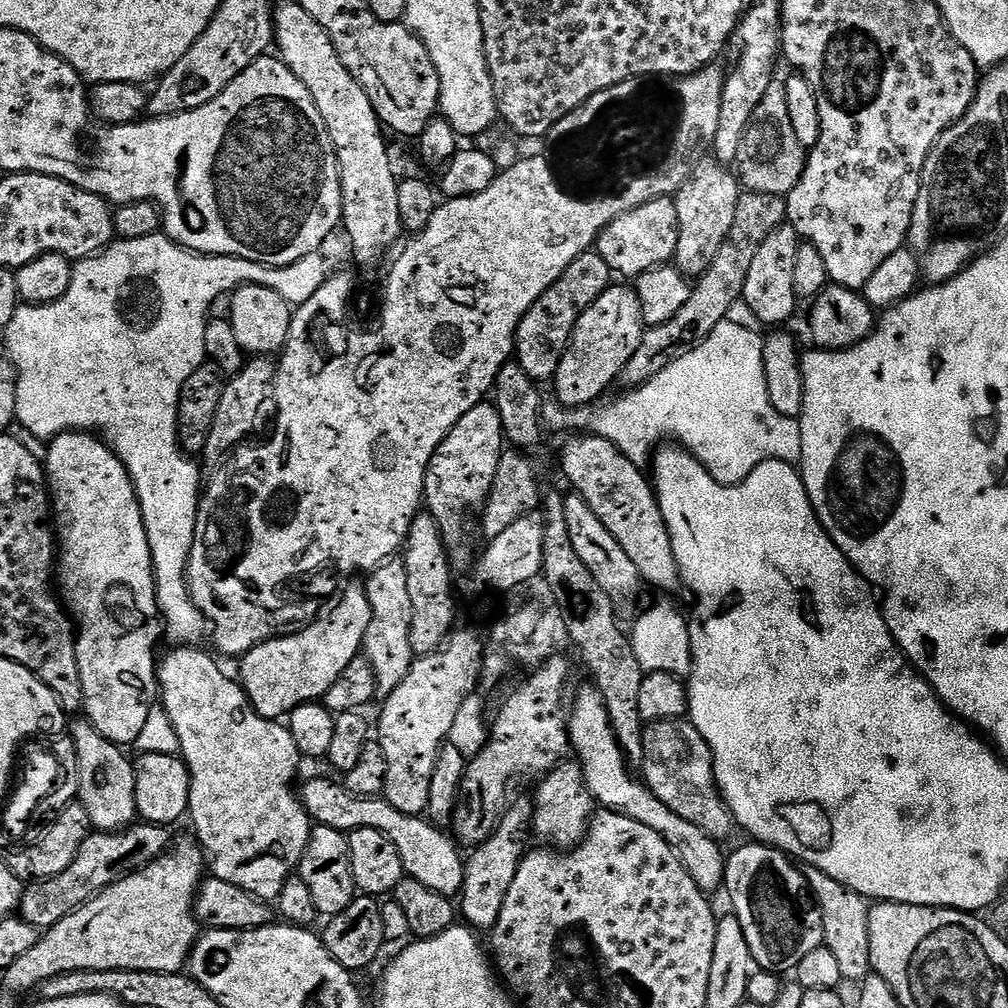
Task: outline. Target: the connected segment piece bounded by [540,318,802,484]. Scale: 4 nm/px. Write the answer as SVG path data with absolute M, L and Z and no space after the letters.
M729 318L718 322L718 326L714 326L714 330L701 344L695 344L689 352L684 352L674 362L670 362L670 366L666 366L666 370L654 374L654 378L650 378L650 382L639 384L636 388L629 388L621 391L621 396L617 400L612 400L609 404L605 402L595 404L584 404L581 408L568 408L561 400L555 398L544 398L540 402L540 427L545 433L548 432L564 432L567 428L576 428L581 433L591 433L593 436L601 436L606 438L606 442L610 442L614 446L618 446L618 450L622 454L626 454L626 458L630 458L630 462L641 466L647 465L651 461L657 448L661 447L665 442L675 442L684 451L692 453L700 463L706 466L706 470L711 474L719 484L741 484L754 469L762 462L767 460L781 460L787 464L799 465L802 458L802 434L800 433L799 419L791 416L783 416L778 414L778 410L774 410L774 406L770 406L770 394L766 390L766 370L764 369L764 342L765 337L759 336L755 332L755 327L747 328L744 324L739 324L735 318Z

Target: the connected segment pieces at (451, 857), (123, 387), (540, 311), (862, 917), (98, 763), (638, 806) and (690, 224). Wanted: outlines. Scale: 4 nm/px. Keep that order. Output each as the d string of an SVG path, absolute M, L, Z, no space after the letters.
M332 780L310 781L304 792L302 788L302 803L316 824L330 826L345 834L359 828L369 828L386 834L386 838L390 838L390 842L398 846L398 854L402 854L402 866L407 879L422 882L422 886L435 890L437 894L449 898L459 897L464 885L465 857L460 857L461 849L457 841L445 829L437 828L431 820L424 816L402 814L383 798L350 794L344 789L343 783L336 781L335 784Z
M163 234L147 236L146 238L130 238L129 240L117 239L102 251L94 256L88 256L85 260L75 261L72 277L70 278L70 290L62 294L49 304L26 304L21 303L20 308L10 318L10 322L2 329L2 343L8 348L8 353L12 359L12 365L16 367L16 420L32 436L37 436L43 442L51 441L53 436L61 436L69 430L99 430L102 439L109 445L116 456L126 466L130 478L134 482L134 490L138 494L138 502L142 510L142 518L146 526L146 538L150 542L150 554L152 555L152 569L156 579L156 604L160 607L160 619L163 631L173 641L176 646L196 646L201 643L200 639L206 636L206 621L200 611L194 606L192 595L188 593L188 559L190 550L194 546L194 530L196 529L196 519L200 509L200 498L202 495L202 480L200 484L201 465L195 464L193 457L185 452L180 446L180 435L178 434L178 402L180 401L180 391L182 386L186 386L186 378L194 374L208 360L206 354L206 326L210 319L208 311L212 308L212 303L220 295L231 294L243 284L257 284L266 286L270 290L278 290L282 298L293 306L305 304L313 294L318 291L318 286L322 286L330 275L328 264L323 260L320 252L306 254L306 258L298 258L298 262L290 262L290 266L281 268L271 268L269 264L259 264L250 262L246 258L237 256L205 256L203 252L189 252L181 244L171 240Z
M589 250L574 258L574 262L566 266L562 278L558 278L558 282L554 282L554 286L550 286L550 290L546 290L546 294L542 294L542 298L538 298L530 310L526 310L516 331L514 360L522 366L522 370L526 370L531 380L543 382L555 377L558 362L574 334L578 318L608 289L613 280L614 273L610 266L606 266L596 251Z
M804 864L802 871L808 889L815 896L822 914L822 930L824 931L823 947L834 954L838 967L842 970L842 981L859 982L865 980L872 972L870 962L870 904L862 894L850 890L850 886L842 886L842 882L830 878L830 874L822 874L814 866Z
M87 718L71 721L70 735L74 738L74 750L78 750L78 803L86 806L93 829L101 832L118 832L137 819L136 770L133 761L123 747L110 742Z
M595 686L582 689L577 696L575 693L571 701L568 713L568 743L574 756L576 752L575 759L584 771L586 786L590 790L593 801L600 808L608 808L611 812L617 812L626 818L634 818L634 822L642 822L642 826L650 826L654 834L662 834L662 838L686 866L690 878L694 878L696 885L705 894L721 891L726 859L726 852L720 849L721 841L715 836L706 834L706 830L698 830L694 822L686 822L686 818L678 818L678 814L674 814L670 806L663 804L650 791L647 784L637 777L637 781L632 777L633 769L624 759L624 752L610 726L610 714L606 714L602 694Z
M715 158L701 159L688 181L676 191L674 197L678 210L678 246L674 257L674 266L684 276L699 278L710 270L710 262L718 254L734 214L738 210L738 198L742 195L742 185L733 169Z

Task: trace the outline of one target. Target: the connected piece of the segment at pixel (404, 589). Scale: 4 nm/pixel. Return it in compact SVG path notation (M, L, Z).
M393 558L379 564L367 577L366 591L372 617L370 626L364 635L363 655L367 656L370 666L374 666L377 697L389 696L406 674L410 674L410 666L414 653L410 646L410 626L414 614L414 602L410 598L410 585L406 582L406 566L403 559Z

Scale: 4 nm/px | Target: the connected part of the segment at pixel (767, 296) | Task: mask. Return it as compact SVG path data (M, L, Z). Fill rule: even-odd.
M787 222L780 224L778 230L772 231L766 238L766 242L762 242L762 246L758 246L758 254L754 257L750 266L750 275L746 278L746 286L742 297L743 307L748 307L752 311L752 316L757 320L755 323L760 324L776 324L772 326L784 326L788 319L796 312L798 301L794 294L794 261L798 258L798 246L802 243L800 236L794 230L794 226Z

